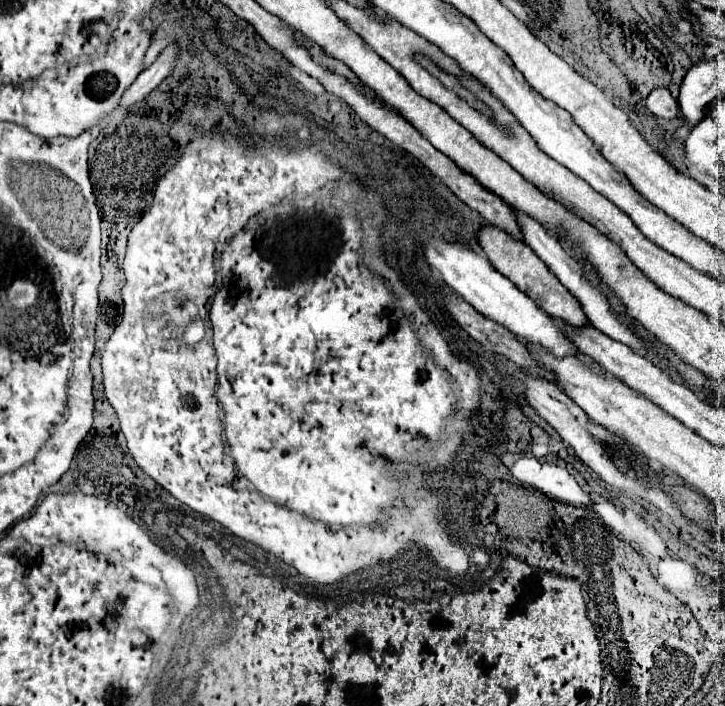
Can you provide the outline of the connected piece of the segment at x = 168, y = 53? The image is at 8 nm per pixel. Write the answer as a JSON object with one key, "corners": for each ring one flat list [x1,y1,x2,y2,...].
{"corners":[[174,45,166,47,158,55,158,59,136,77,136,81,132,83,132,87,128,87,128,91,124,93,124,99,120,99,120,103,118,103,116,111,118,109,128,109,130,105,142,101,156,85,160,85,160,81,170,73,174,57,176,57,176,47]]}

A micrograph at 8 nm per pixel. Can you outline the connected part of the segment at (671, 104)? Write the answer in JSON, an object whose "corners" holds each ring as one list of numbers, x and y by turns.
{"corners":[[666,87,654,89,646,99,646,107,662,119,674,119,678,115,678,103]]}

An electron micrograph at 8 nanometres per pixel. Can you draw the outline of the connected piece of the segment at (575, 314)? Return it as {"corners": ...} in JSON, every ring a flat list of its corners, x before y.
{"corners":[[486,225,478,231,478,243,484,249,486,257,490,259,490,263,504,277,508,277,520,291,524,291,530,299,534,299,538,307,544,307,544,311,548,311,548,315,558,317,556,323,560,323,560,319,564,319,568,325,574,325,574,327,588,325,588,319,582,313,578,299,574,295,570,295,570,291,556,279,556,275,552,275,552,271,548,271,548,267,542,263,542,259,536,259,536,253,530,247,526,247,524,241,514,239,508,231,502,231,494,225]]}

